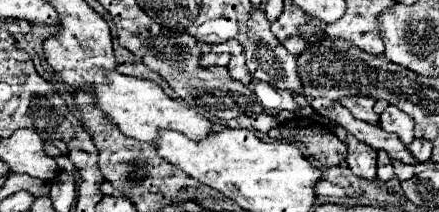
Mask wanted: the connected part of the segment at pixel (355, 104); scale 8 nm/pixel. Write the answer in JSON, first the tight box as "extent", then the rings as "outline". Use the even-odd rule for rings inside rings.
{"extent":[339,96,379,126],"outline":[[[349,96],[349,98],[341,98],[339,100],[355,118],[359,120],[365,120],[373,126],[379,124],[379,116],[373,112],[373,104],[375,100],[369,98],[369,96]]]}

